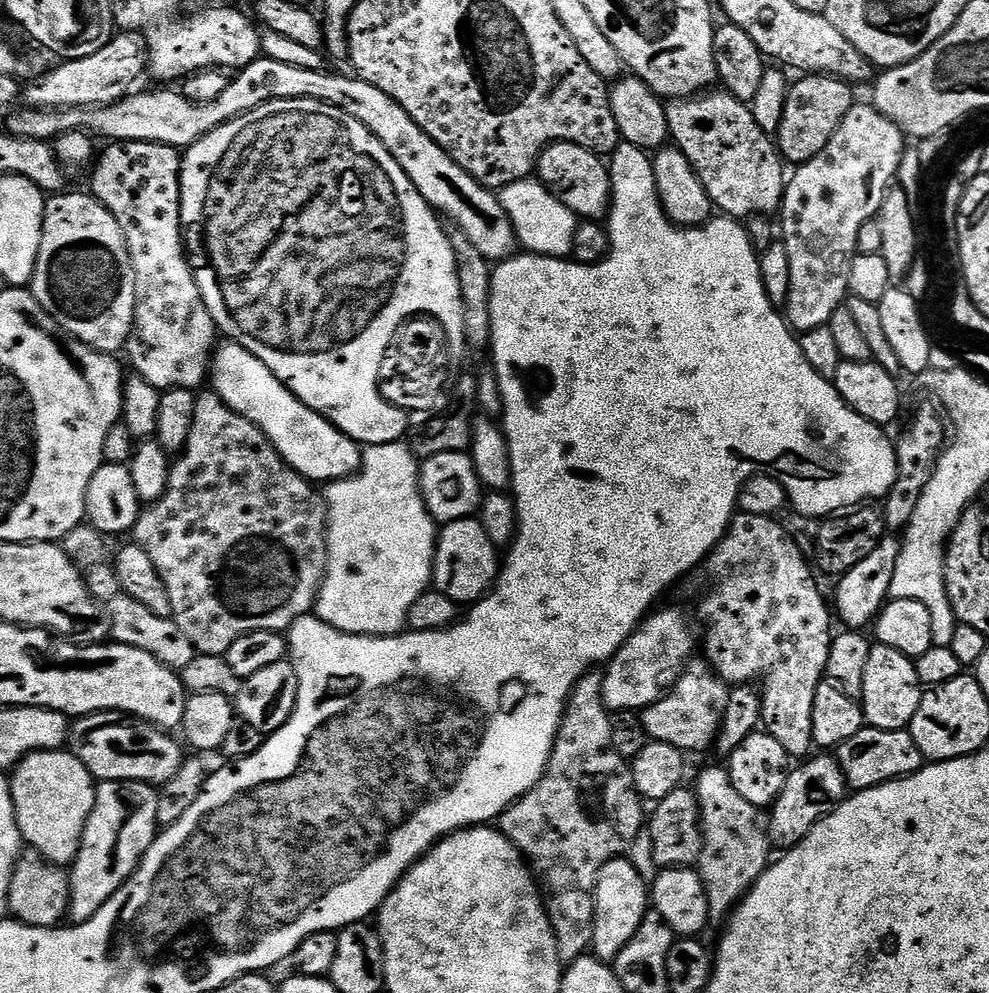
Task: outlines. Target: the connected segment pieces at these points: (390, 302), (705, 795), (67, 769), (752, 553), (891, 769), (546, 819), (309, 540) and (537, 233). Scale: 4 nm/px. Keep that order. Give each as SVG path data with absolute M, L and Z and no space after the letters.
M271 100L268 104L263 104L254 109L253 112L242 114L206 134L198 143L192 145L183 153L180 165L180 227L184 238L184 247L188 257L188 265L192 267L192 273L196 276L196 285L214 318L217 329L226 334L225 337L235 344L240 344L253 356L266 364L269 370L280 379L283 384L293 392L306 406L313 408L319 416L324 416L335 426L339 432L344 432L351 440L356 441L361 446L371 446L373 444L394 444L405 439L408 428L408 416L404 412L428 412L438 402L440 396L453 384L460 366L468 354L467 340L464 337L464 315L462 314L462 290L458 290L458 270L456 269L456 259L454 250L448 241L448 232L440 229L441 217L422 198L419 190L410 182L410 178L394 162L392 155L378 142L378 138L362 122L350 118L342 110L338 110L329 104L323 104L317 100Z
M727 767L702 769L694 783L694 791L700 807L700 829L704 839L698 871L706 890L708 918L712 922L724 922L773 863L774 840L765 813L734 790Z
M68 750L31 752L10 776L12 801L23 843L52 864L71 865L82 846L86 822L94 810L97 781Z
M740 512L733 516L724 537L708 555L706 569L712 579L712 589L700 600L700 620L704 623L702 656L708 667L729 686L759 682L762 685L763 731L769 732L786 749L789 757L804 758L814 748L814 694L818 694L818 686L828 671L834 616L829 603L828 606L825 603L826 596L814 584L809 557L808 560L804 557L803 550L788 537L780 522L771 516Z
M865 727L854 734L854 738L846 738L834 755L840 762L844 779L849 789L861 792L874 786L882 786L891 780L900 780L924 767L926 761L922 750L918 750L918 742L914 742L911 731L908 730L878 730Z
M599 667L589 668L586 674L582 674L582 678L578 678L578 682L568 696L567 704L564 705L564 716L560 719L560 729L556 735L556 741L552 747L552 753L542 778L527 794L515 800L498 818L499 832L520 851L520 855L524 857L532 875L536 877L537 885L544 898L544 909L548 911L550 926L554 930L560 963L564 966L574 963L579 956L585 955L591 949L592 935L594 934L594 890L598 882L598 870L602 870L602 866L606 866L606 862L621 859L628 849L632 847L634 838L638 838L638 834L646 824L646 808L644 812L643 806L645 807L645 805L642 803L642 797L636 793L629 761L621 758L610 742L610 709L604 704L604 699L602 698L603 681L604 674Z
M213 390L201 391L194 406L194 426L190 426L190 438L186 438L186 446L175 457L168 470L168 485L162 498L149 503L143 509L138 522L132 527L130 536L134 543L146 554L150 554L150 562L154 562L154 570L162 578L166 586L166 594L170 594L172 614L170 619L190 638L190 642L201 656L224 656L230 646L238 638L258 630L270 630L281 634L298 618L309 615L313 611L316 598L320 594L320 583L324 573L328 571L328 505L315 483L309 483L292 469L280 456L270 438L263 430L250 422L242 414L230 409L222 398Z
M539 179L519 180L499 189L498 195L502 210L516 231L519 247L525 253L553 258L564 258L571 253L578 218L565 204L558 202L558 198L554 198L554 194L550 194Z

